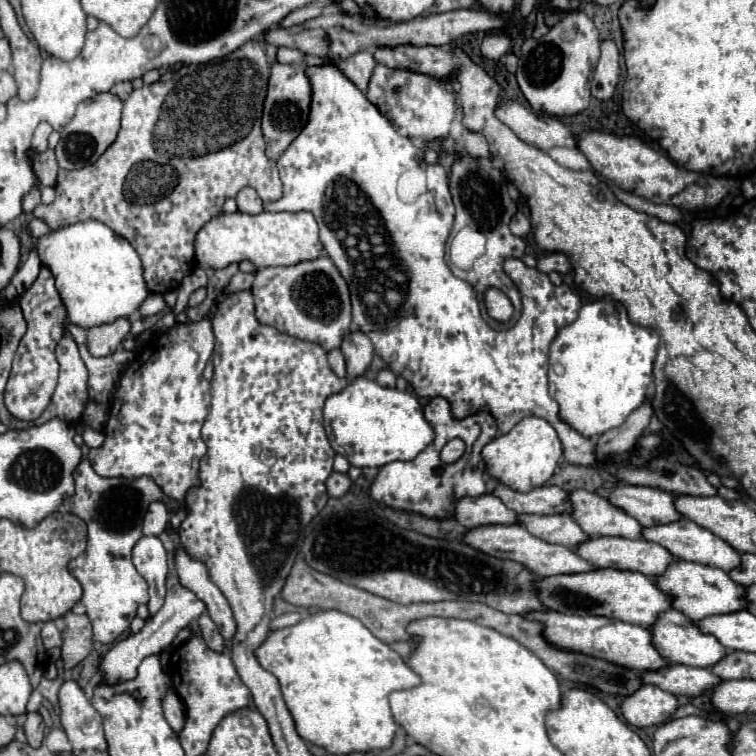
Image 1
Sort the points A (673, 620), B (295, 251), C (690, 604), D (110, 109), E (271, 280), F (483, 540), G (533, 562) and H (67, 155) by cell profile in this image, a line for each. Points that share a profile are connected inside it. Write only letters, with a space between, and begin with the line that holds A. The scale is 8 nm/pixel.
A
B
C
D H
E
F G

